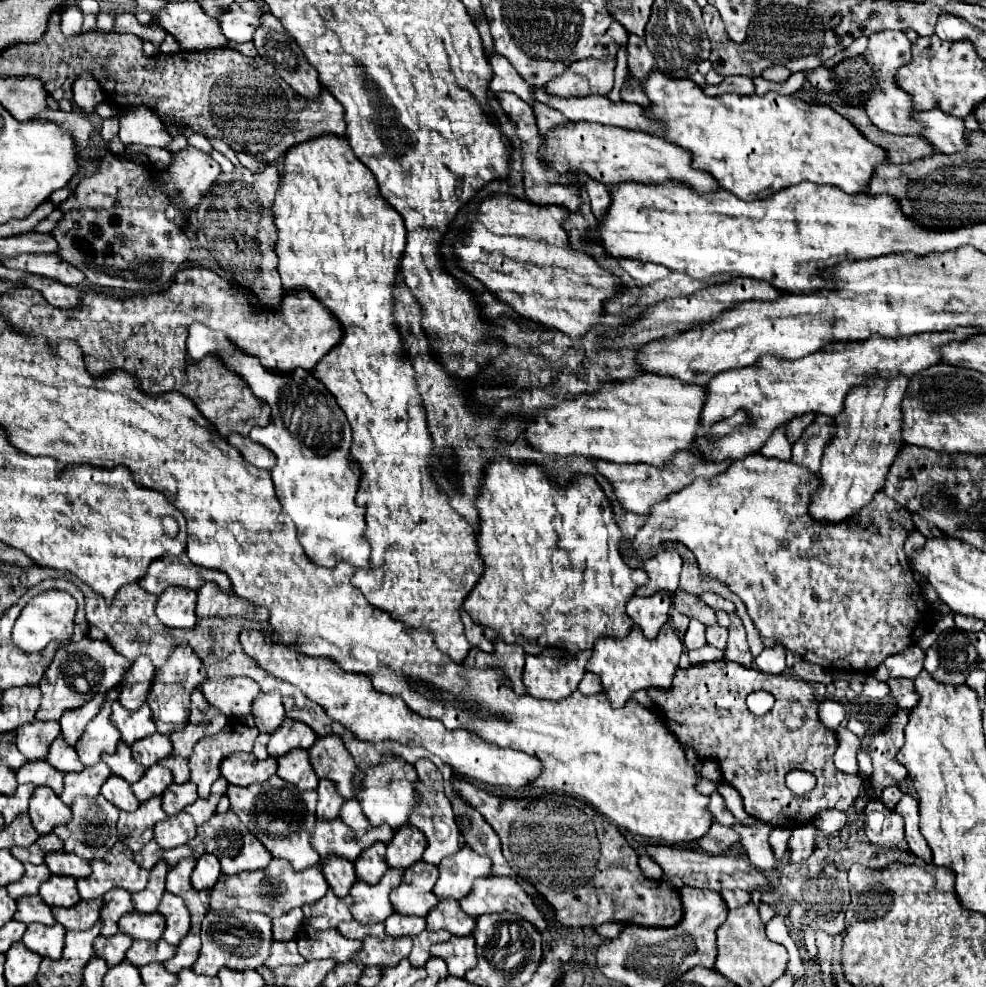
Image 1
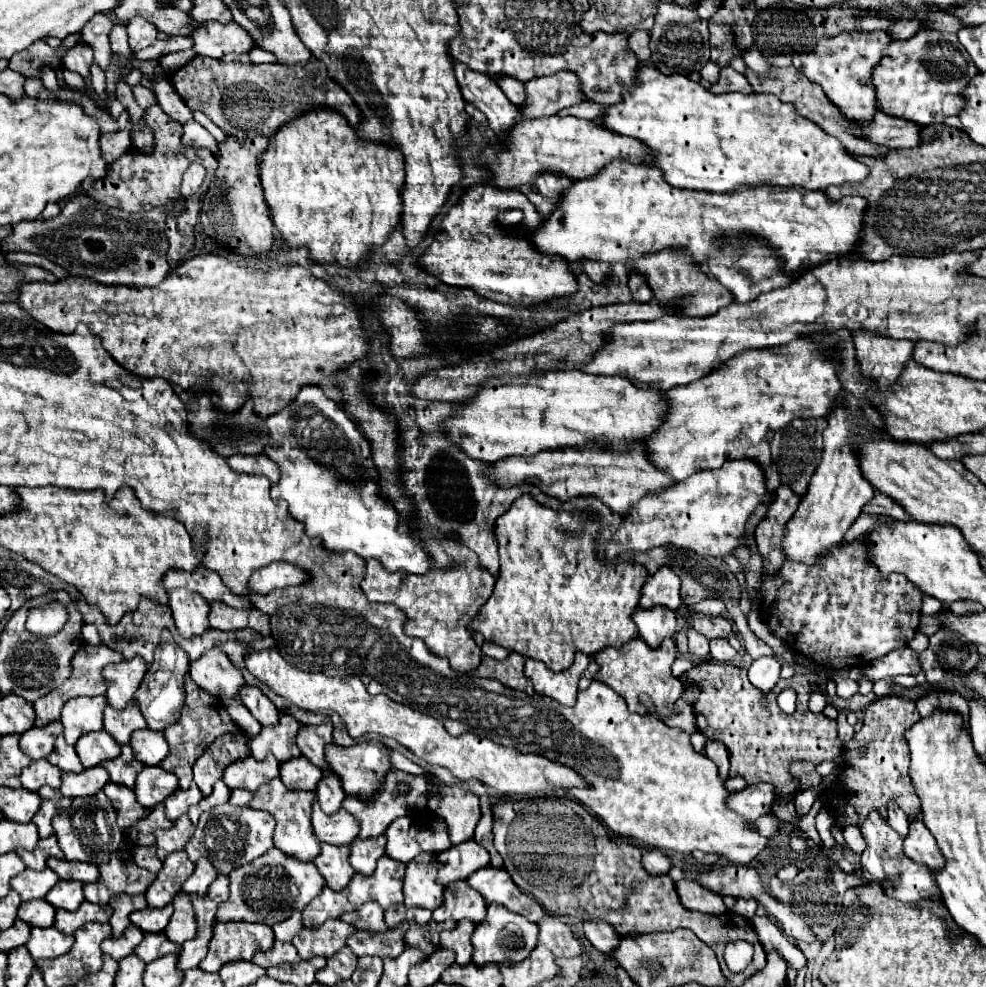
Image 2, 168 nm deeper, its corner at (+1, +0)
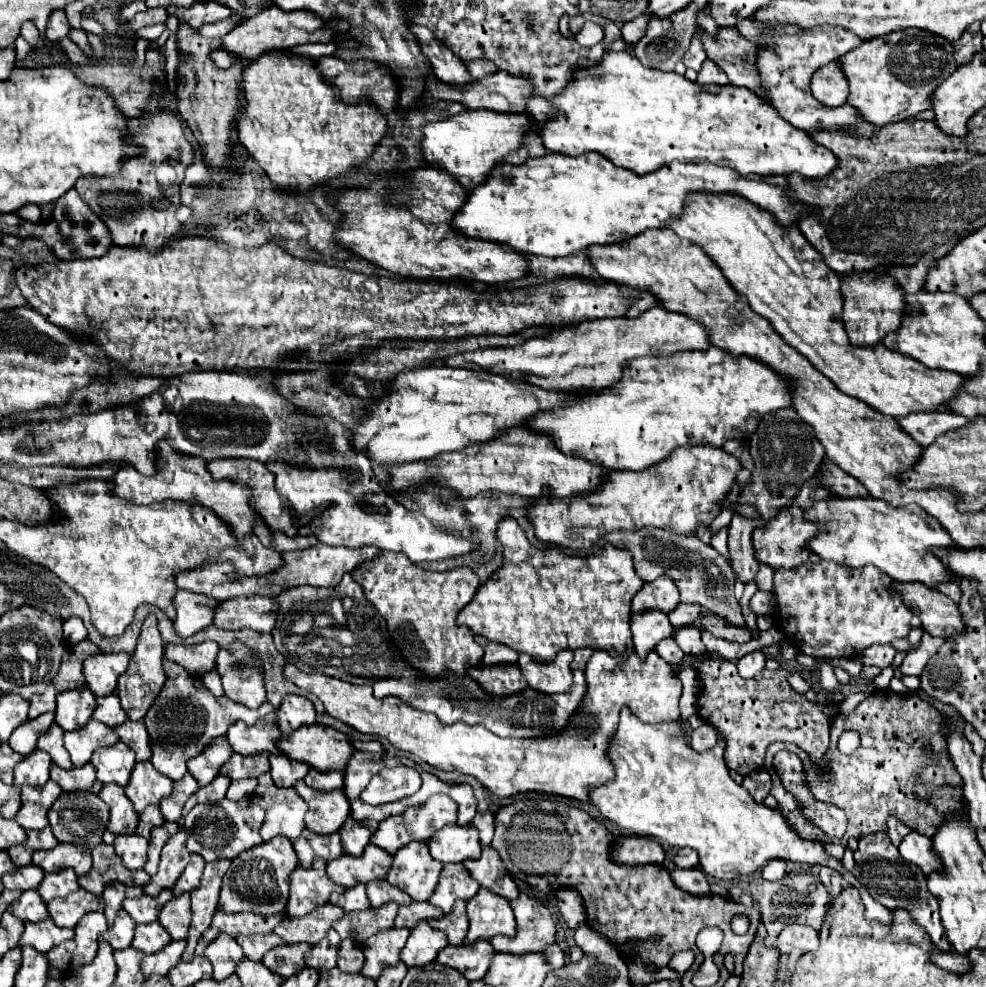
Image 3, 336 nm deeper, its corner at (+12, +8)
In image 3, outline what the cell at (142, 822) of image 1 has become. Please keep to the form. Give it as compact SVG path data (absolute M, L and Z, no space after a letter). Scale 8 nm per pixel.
M153 805L153 807L147 807L141 815L139 815L139 825L137 825L137 835L143 835L143 837L147 837L149 839L149 833L151 833L151 827L155 827L155 825L161 825L165 819L163 819L163 815L161 815L161 811L159 811L159 807L157 805Z

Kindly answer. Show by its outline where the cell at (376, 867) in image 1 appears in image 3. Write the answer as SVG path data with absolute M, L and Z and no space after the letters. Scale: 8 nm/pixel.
M349 817L345 821L345 825L339 829L345 853L351 857L359 857L363 853L363 849L369 845L369 839L375 831L377 831L377 821L357 823L355 819Z

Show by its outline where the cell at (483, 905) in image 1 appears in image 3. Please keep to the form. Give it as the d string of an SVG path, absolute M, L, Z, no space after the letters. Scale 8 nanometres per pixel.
M485 847L479 859L467 859L465 869L469 871L469 875L485 889L513 901L519 897L519 889L513 883L511 875L507 873L507 869L503 867L503 861L499 857L499 853L491 847Z

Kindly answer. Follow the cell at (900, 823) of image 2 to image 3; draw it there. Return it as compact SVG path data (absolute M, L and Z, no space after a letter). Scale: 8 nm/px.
M889 815L889 819L887 819L887 835L889 835L889 839L893 841L893 845L899 845L901 839L903 839L909 831L911 831L911 829L909 829L907 825L903 825L895 815Z

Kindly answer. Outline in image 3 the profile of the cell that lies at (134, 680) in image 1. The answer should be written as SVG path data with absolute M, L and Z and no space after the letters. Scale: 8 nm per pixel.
M99 653L91 655L83 663L83 675L85 675L85 685L97 695L111 695L117 689L117 679L121 671L129 665L131 655L127 653Z

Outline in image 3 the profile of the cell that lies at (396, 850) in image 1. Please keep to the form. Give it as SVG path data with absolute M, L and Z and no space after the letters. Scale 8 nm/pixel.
M433 795L425 805L411 807L409 811L405 811L401 815L393 815L393 817L381 821L379 829L371 837L371 843L393 855L411 841L429 841L433 837L433 833L437 833L445 825L453 825L455 821L457 821L457 803L453 803L453 799L449 799L447 795Z

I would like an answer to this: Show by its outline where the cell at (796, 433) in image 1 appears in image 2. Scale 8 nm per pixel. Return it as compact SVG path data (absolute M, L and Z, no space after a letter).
M794 419L784 427L784 431L776 431L770 443L772 465L780 473L780 483L788 485L796 495L804 497L810 477L816 471L822 459L822 431L826 427L826 419Z

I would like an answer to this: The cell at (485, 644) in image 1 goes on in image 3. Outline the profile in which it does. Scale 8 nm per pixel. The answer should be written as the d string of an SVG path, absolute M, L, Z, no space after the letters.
M475 635L475 641L483 647L485 655L483 655L483 663L487 665L495 665L495 663L515 663L519 653L511 647L505 647L505 645L499 645L499 643L489 643L489 639L481 637L481 635Z

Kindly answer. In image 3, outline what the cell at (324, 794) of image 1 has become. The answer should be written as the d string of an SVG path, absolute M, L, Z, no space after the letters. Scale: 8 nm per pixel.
M311 769L305 777L305 783L315 789L315 791L323 791L323 793L329 793L329 791L337 791L341 789L341 783L343 783L343 773L341 771L315 771Z

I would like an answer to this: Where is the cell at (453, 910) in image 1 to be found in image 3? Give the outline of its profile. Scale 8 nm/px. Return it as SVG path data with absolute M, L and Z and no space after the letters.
M463 865L443 867L437 889L431 895L429 903L433 907L439 907L443 913L447 913L447 911L451 911L451 907L457 899L469 901L479 891L479 883L473 881L467 873L469 871L465 871Z

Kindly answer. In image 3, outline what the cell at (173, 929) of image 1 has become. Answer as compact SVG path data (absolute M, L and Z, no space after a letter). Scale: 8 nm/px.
M189 893L167 901L159 913L159 923L171 935L171 939L185 939L189 931L189 923L191 923Z

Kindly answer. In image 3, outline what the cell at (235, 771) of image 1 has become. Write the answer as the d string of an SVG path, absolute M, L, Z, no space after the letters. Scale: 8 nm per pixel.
M233 753L233 757L219 769L219 773L229 779L259 777L265 771L269 771L269 753L255 753L255 755Z

